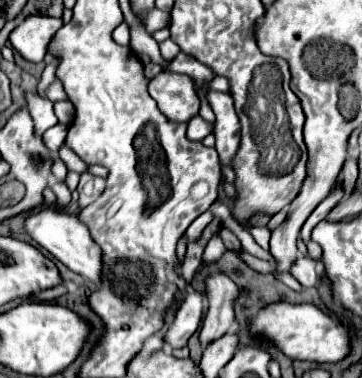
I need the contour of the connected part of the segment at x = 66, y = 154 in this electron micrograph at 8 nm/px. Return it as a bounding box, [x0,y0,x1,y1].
[58,144,86,174]

